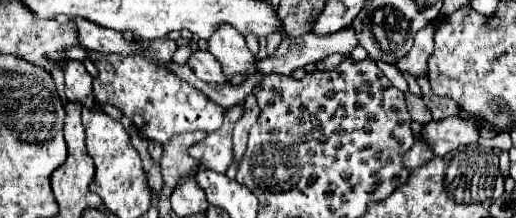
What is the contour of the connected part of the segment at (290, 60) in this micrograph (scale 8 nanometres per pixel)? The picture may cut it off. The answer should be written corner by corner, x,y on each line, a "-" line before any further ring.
341,29
333,35
301,35
301,37
285,37
279,45
279,49
271,55
261,59
259,73
253,75
253,79
247,79
247,83
257,85
263,75
277,73
277,75
291,75
293,69
305,67
309,63
317,63
325,59
331,53
349,55
357,47
357,37
353,29

